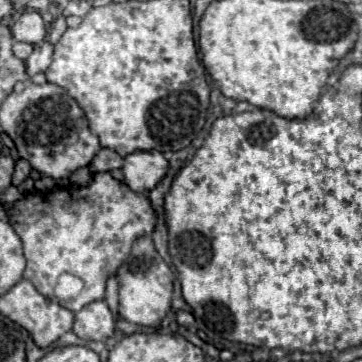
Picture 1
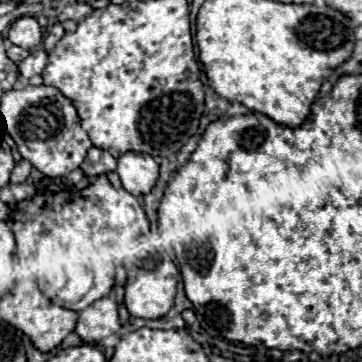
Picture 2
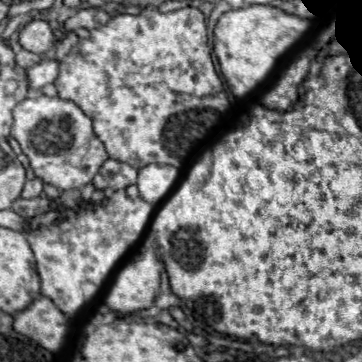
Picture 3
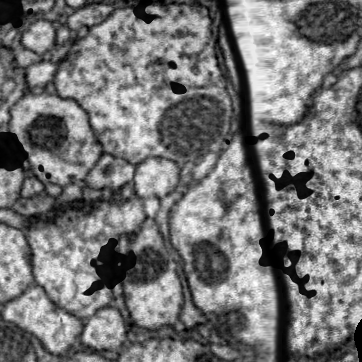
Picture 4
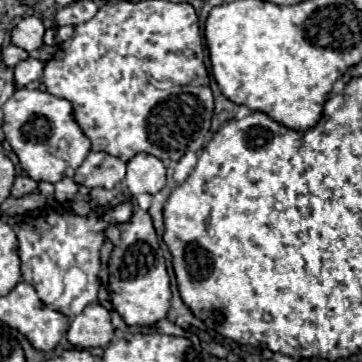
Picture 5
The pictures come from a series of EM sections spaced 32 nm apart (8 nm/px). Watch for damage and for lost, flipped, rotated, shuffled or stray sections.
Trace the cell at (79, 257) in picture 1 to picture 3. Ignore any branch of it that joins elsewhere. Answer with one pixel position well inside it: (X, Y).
(87, 243)

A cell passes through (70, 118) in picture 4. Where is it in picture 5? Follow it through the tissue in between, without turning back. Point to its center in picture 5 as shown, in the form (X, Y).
(42, 129)

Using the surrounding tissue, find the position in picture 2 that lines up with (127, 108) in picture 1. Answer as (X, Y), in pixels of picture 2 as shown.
(119, 108)

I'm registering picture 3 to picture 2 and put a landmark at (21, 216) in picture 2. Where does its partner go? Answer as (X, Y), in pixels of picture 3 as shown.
(35, 226)

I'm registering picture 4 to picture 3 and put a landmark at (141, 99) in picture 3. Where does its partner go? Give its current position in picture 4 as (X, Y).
(139, 91)

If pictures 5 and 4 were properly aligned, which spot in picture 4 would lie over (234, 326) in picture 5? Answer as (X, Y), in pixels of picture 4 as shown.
(250, 330)

